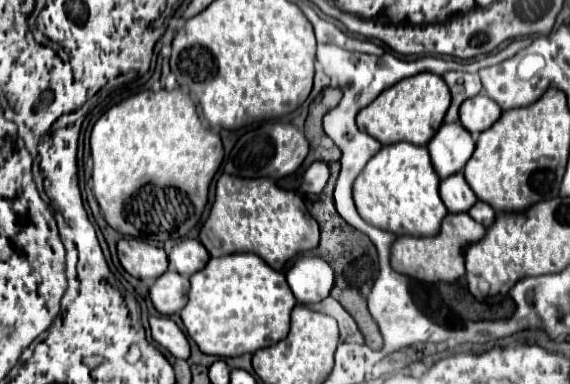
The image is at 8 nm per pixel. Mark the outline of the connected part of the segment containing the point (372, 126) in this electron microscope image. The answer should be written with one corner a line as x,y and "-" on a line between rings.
420,73
402,79
392,89
382,91
360,115
356,117
358,127
378,139
382,145
392,145
396,141
408,141
414,145
426,145
444,121
450,107
450,91
442,77
436,73

